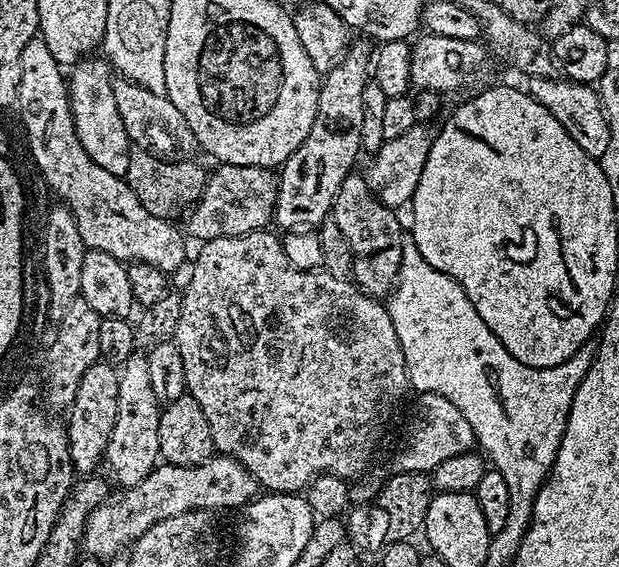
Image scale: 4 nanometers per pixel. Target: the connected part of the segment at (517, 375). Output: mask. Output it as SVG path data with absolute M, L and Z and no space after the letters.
M410 237L404 238L403 248L403 264L399 270L399 277L395 280L395 286L386 300L385 306L389 317L393 321L393 329L397 329L397 341L401 341L401 353L405 353L408 384L414 390L416 387L416 392L419 393L425 391L437 393L441 397L445 397L445 401L453 401L453 405L457 405L457 409L461 409L465 421L469 421L469 425L473 429L476 444L485 452L490 466L494 470L501 472L502 475L505 475L505 486L507 488L533 487L533 489L538 489L539 491L543 488L543 483L546 481L548 473L551 472L551 466L555 460L555 448L559 438L563 436L563 421L569 417L569 409L573 405L573 397L577 393L577 389L581 385L589 365L595 359L596 344L591 341L584 343L581 349L577 349L577 353L573 353L573 357L561 361L561 365L556 367L530 367L525 365L521 361L517 361L517 357L513 357L513 353L509 353L509 349L505 349L505 345L501 345L501 341L493 333L493 329L489 329L489 325L485 325L485 321L481 321L481 313L477 313L477 309L473 309L473 301L469 301L469 297L462 285L457 281L453 281L451 275L446 275L437 269L433 269L433 265L429 265L429 261L425 261L425 257L421 257L421 253L414 250L414 239Z

